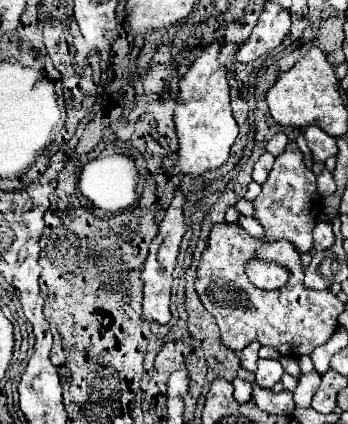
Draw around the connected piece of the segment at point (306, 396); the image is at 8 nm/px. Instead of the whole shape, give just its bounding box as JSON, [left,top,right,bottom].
[293,372,322,407]

